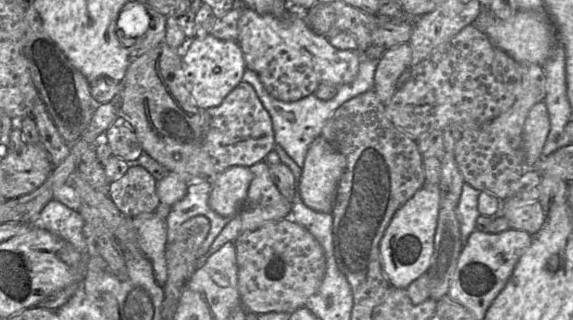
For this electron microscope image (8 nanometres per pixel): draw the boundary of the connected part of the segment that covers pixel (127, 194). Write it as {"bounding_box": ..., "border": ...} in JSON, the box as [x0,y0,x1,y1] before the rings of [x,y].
{"bounding_box":[109,166,160,217],"border":[[[131,166],[127,173],[110,183],[109,195],[121,212],[129,217],[153,213],[160,204],[157,181],[142,166]]]}

